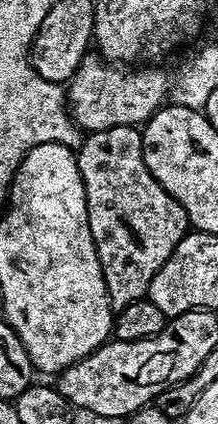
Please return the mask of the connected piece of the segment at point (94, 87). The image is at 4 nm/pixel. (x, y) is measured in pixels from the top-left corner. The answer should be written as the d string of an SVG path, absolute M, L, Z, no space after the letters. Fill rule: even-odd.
M87 53L64 90L70 116L78 129L93 132L117 126L141 127L167 101L171 85L164 71L154 69L158 68L111 68L97 53Z

